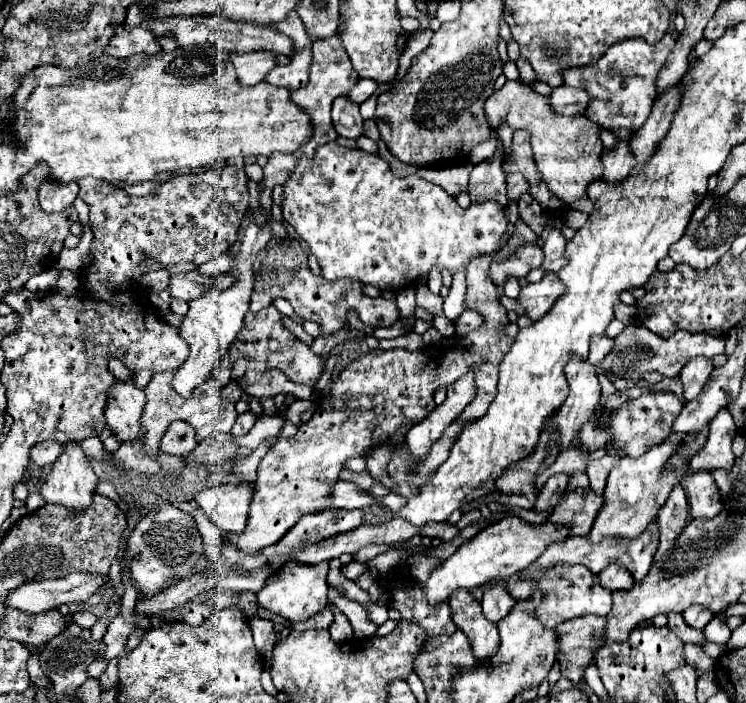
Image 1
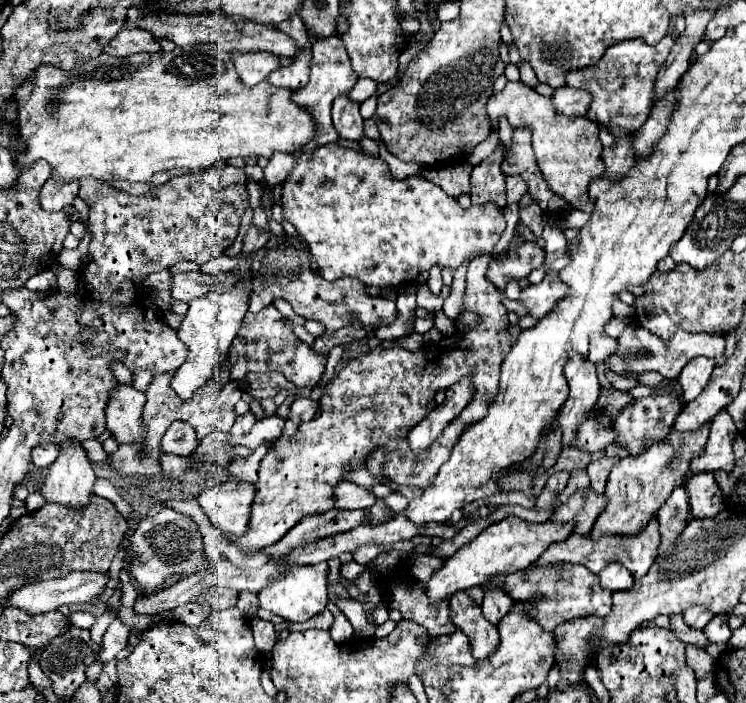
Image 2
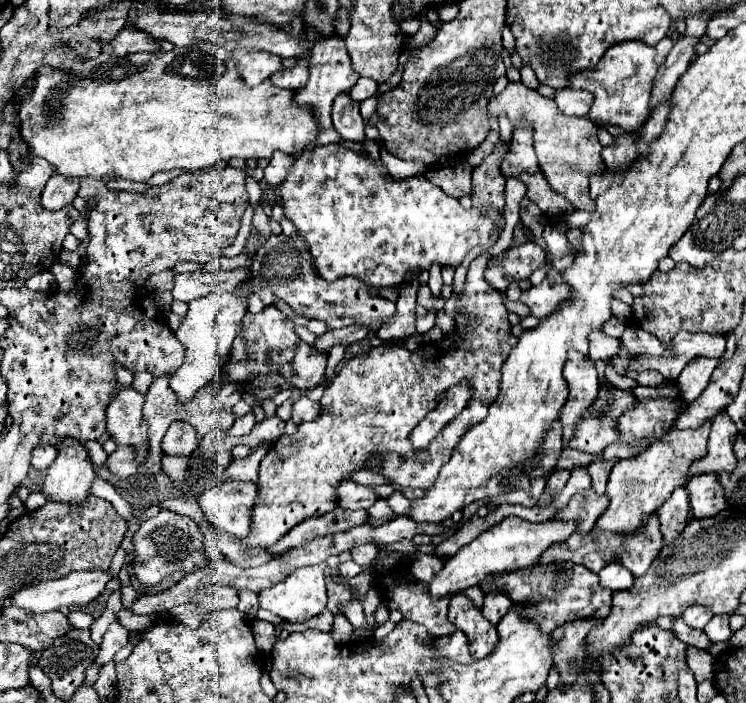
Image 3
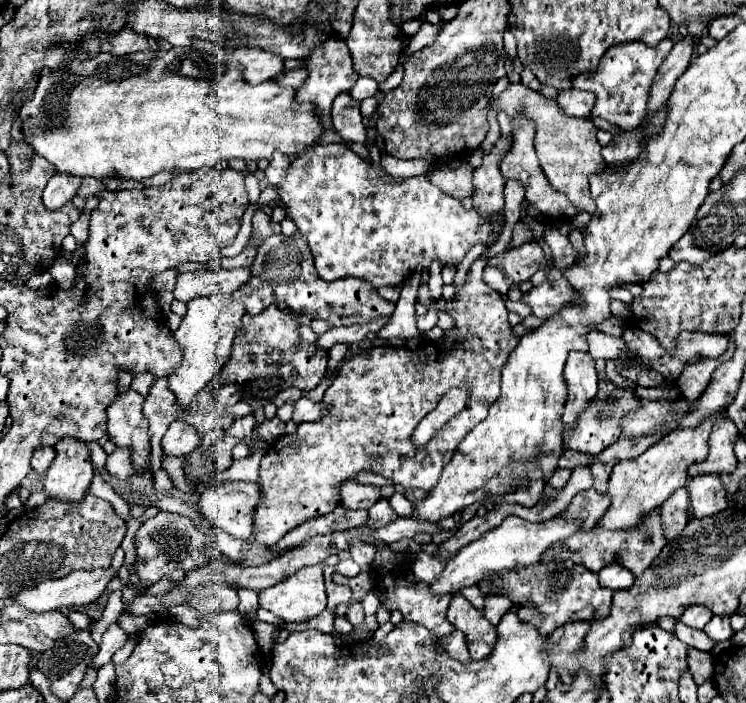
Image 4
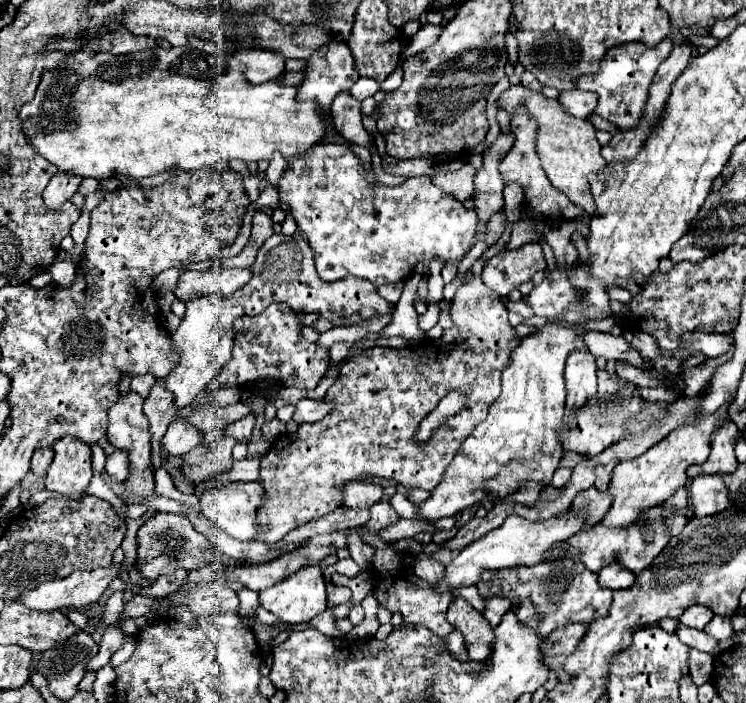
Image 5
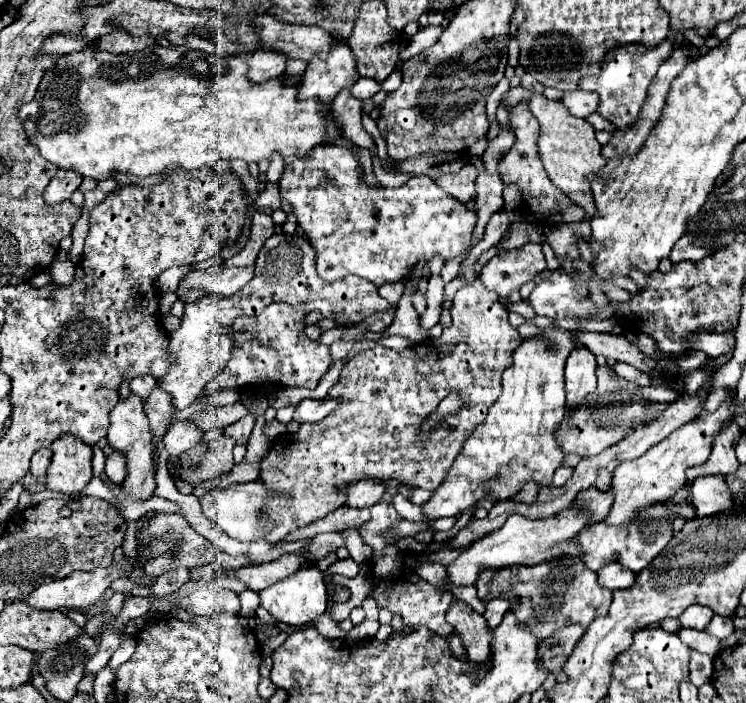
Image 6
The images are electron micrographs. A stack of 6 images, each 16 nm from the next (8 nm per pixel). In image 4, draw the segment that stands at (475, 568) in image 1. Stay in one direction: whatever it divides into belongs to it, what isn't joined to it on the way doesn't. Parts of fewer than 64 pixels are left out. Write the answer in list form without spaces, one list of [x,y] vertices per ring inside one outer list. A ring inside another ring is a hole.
[[[508,516],[500,526],[484,532],[478,540],[464,546],[442,570],[442,574],[430,584],[430,590],[434,596],[454,594],[456,590],[468,588],[484,580],[484,574],[492,572],[504,572],[504,570],[516,570],[526,568],[532,564],[538,564],[542,554],[550,546],[564,544],[566,538],[570,538],[580,526],[580,520],[564,520],[564,518],[550,518],[546,522],[528,522],[518,516]]]

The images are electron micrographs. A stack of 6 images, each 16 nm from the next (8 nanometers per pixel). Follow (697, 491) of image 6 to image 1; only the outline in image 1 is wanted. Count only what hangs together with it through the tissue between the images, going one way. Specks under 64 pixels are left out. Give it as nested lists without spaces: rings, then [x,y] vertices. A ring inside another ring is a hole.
[[[706,470],[686,474],[682,486],[688,496],[688,510],[692,518],[712,518],[722,510],[718,488]]]

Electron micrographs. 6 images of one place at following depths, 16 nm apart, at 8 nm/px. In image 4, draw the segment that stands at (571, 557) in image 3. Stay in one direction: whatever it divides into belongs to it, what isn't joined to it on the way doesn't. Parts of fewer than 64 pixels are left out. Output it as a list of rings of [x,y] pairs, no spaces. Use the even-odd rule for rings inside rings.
[[[658,510],[650,512],[642,524],[644,526],[638,526],[628,532],[624,532],[624,530],[614,532],[614,530],[604,530],[604,528],[592,528],[590,532],[576,532],[568,538],[568,542],[564,542],[564,546],[550,548],[550,552],[544,554],[540,562],[548,564],[552,560],[572,560],[574,564],[584,564],[590,572],[600,572],[600,568],[604,568],[606,564],[618,562],[618,564],[626,566],[634,576],[642,576],[642,572],[646,572],[650,568],[652,560],[660,554],[662,546],[666,544]]]

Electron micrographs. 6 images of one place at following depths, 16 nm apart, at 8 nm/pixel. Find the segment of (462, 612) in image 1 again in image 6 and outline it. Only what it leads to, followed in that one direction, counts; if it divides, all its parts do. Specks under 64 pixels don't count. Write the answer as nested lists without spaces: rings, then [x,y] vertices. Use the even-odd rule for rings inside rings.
[[[456,600],[446,614],[446,622],[452,624],[456,632],[460,632],[468,660],[486,664],[490,658],[492,630],[488,628],[488,622],[484,620],[484,616],[478,614],[464,600]]]

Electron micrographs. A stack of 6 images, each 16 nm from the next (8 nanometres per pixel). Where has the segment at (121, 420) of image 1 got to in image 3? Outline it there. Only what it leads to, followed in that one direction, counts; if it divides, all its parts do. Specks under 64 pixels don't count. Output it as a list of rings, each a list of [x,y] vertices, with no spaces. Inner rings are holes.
[[[132,386],[116,388],[112,402],[106,408],[108,432],[118,446],[134,444],[138,448],[138,460],[146,456],[146,428],[142,420],[142,406],[146,398]]]

